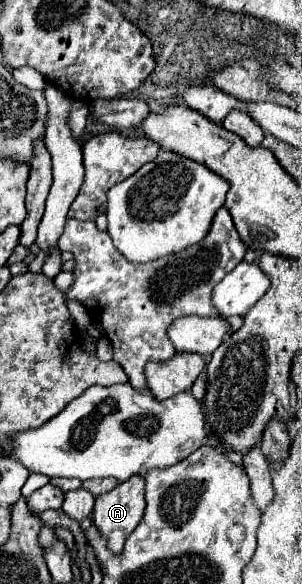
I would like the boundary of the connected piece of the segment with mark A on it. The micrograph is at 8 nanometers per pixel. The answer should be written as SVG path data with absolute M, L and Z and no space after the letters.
M132 476L114 490L98 494L94 504L94 524L108 538L112 552L122 552L128 534L138 526L144 514L144 478Z

